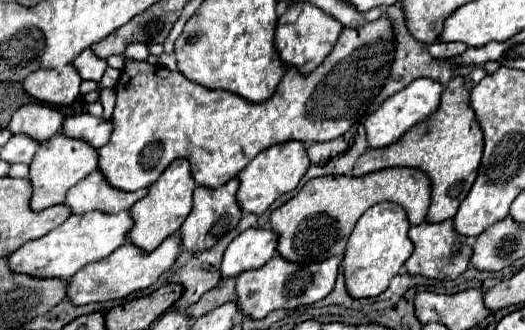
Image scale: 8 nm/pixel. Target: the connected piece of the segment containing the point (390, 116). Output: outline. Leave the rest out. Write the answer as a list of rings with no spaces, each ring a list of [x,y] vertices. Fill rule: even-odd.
[[[416,79],[406,89],[388,97],[364,123],[366,135],[368,135],[368,145],[378,149],[378,147],[386,147],[386,145],[398,141],[414,123],[418,123],[434,113],[434,109],[440,103],[442,91],[444,91],[444,87],[440,83],[436,83],[434,79]]]

